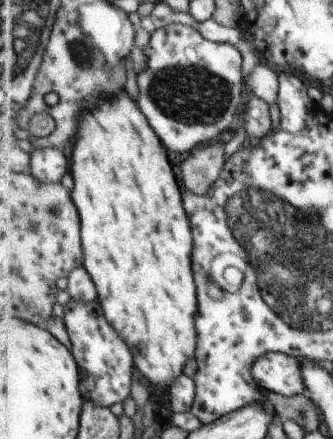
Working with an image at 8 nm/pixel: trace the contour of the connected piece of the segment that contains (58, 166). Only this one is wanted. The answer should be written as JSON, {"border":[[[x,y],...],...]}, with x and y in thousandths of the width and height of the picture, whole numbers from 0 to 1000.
{"border":[[[138,330],[132,337],[99,337],[84,333],[96,396],[123,417],[177,417],[189,399],[207,390],[207,367],[165,333]]]}

